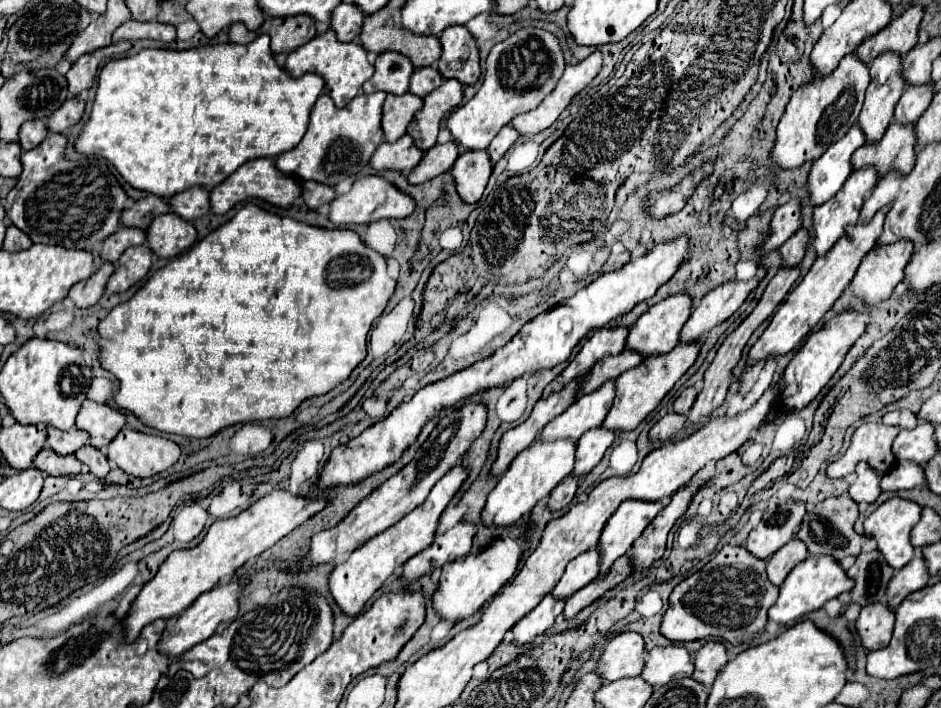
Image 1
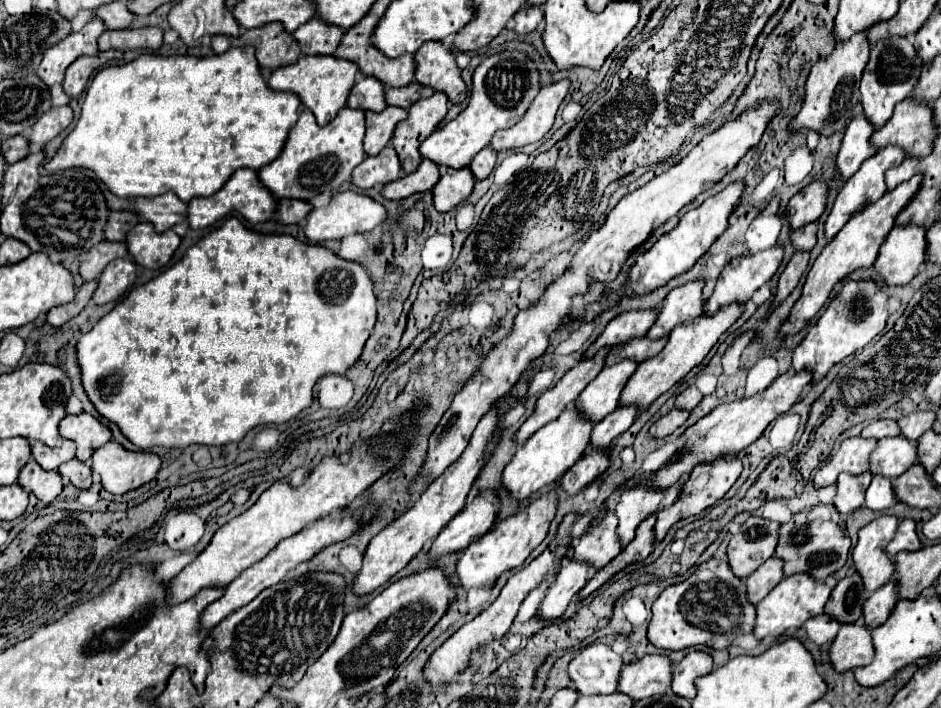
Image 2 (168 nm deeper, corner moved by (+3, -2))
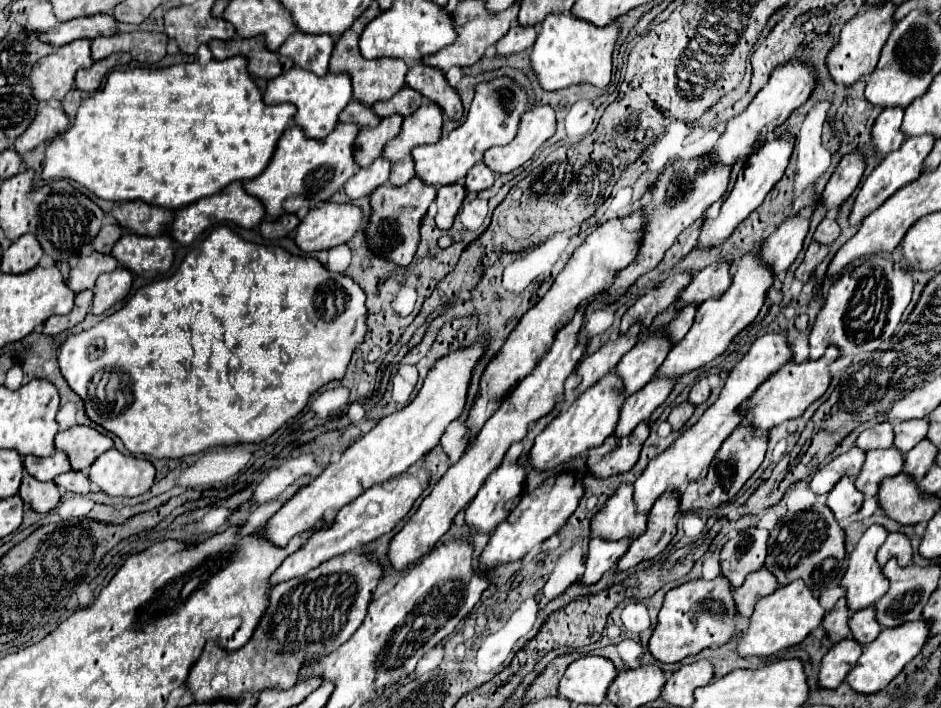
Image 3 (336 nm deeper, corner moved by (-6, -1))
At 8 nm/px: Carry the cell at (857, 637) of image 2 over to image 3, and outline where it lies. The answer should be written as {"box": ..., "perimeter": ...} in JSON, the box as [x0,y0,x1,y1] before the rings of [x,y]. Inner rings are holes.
{"box":[818,640,862,688],"perimeter":[[[842,640],[834,648],[828,650],[828,654],[820,662],[818,672],[818,684],[820,688],[838,688],[838,684],[846,678],[848,670],[856,664],[856,660],[862,654],[862,646],[856,646],[852,640]]]}

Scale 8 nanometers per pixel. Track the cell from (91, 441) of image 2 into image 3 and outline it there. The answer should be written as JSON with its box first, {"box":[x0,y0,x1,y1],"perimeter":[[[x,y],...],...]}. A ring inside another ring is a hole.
{"box":[54,426,112,472],"perimeter":[[[72,426],[56,434],[54,448],[68,456],[72,470],[82,472],[90,468],[100,454],[112,448],[112,440],[98,434],[90,426]]]}

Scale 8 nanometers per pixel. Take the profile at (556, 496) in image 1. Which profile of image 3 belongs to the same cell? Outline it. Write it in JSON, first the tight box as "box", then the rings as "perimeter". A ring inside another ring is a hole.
{"box":[588,422,648,478],"perimeter":[[[640,422],[626,438],[618,438],[614,434],[608,436],[604,444],[590,450],[588,470],[598,478],[610,478],[614,474],[628,472],[636,464],[648,434],[648,422]]]}

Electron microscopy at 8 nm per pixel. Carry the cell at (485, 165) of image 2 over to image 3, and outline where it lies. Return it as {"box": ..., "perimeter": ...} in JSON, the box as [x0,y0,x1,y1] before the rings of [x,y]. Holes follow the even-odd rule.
{"box":[464,162,494,192],"perimeter":[[[482,162],[476,164],[464,178],[464,188],[466,192],[482,192],[494,184],[494,174],[484,166]]]}

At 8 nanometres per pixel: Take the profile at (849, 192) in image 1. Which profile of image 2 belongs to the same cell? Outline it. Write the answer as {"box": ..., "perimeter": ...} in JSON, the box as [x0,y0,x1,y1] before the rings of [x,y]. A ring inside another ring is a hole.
{"box":[825,147,905,241],"perimeter":[[[885,147],[885,149],[879,149],[873,157],[865,159],[865,161],[861,163],[859,171],[857,171],[857,173],[841,187],[841,191],[837,193],[835,203],[833,203],[833,207],[831,207],[829,215],[827,215],[827,221],[825,221],[825,237],[827,237],[827,241],[831,241],[831,239],[839,233],[839,229],[841,229],[857,211],[861,211],[861,209],[863,209],[865,205],[869,205],[869,203],[875,203],[875,201],[887,191],[887,187],[885,187],[885,171],[891,169],[891,167],[897,167],[903,159],[905,159],[905,155],[903,155],[903,151],[899,151],[899,147]]]}

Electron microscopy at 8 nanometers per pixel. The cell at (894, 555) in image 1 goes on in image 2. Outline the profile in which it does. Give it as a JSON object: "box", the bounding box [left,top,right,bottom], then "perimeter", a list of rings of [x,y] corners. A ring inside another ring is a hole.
{"box":[853,515,899,591],"perimeter":[[[881,515],[859,529],[859,543],[853,549],[853,561],[857,571],[863,575],[867,591],[875,591],[895,573],[895,561],[885,551],[889,541],[895,537],[899,527],[899,517]]]}

